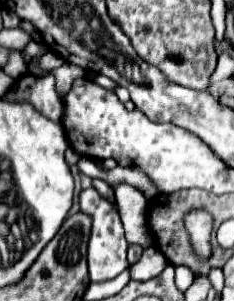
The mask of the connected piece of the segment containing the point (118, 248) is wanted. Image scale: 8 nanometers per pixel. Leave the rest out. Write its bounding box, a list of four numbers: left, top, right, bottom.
[80,186,130,282]

